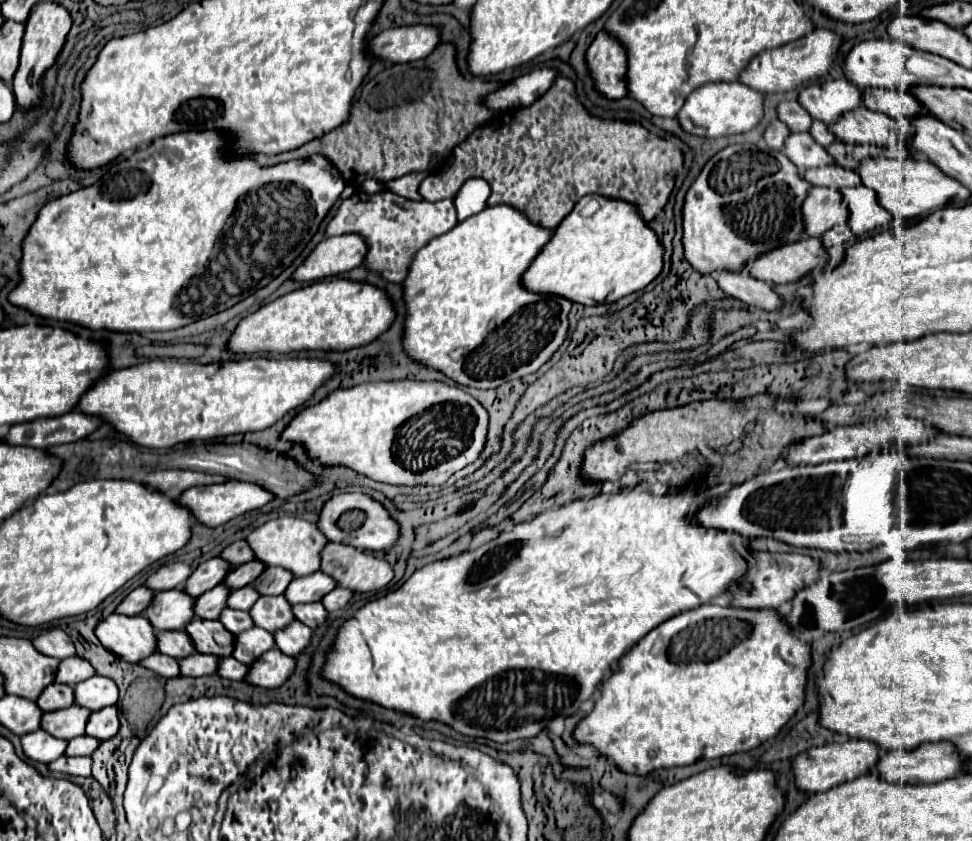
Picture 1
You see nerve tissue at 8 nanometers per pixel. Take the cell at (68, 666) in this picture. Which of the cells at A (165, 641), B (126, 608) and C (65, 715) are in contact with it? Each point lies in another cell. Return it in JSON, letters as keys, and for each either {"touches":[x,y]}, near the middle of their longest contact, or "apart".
{"A":"apart","B":"apart","C":"apart"}

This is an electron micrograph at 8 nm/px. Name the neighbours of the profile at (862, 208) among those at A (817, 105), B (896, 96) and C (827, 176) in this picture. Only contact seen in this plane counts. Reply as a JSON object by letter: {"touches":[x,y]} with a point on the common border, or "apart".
{"A":"apart","B":"apart","C":{"touches":[851,186]}}

